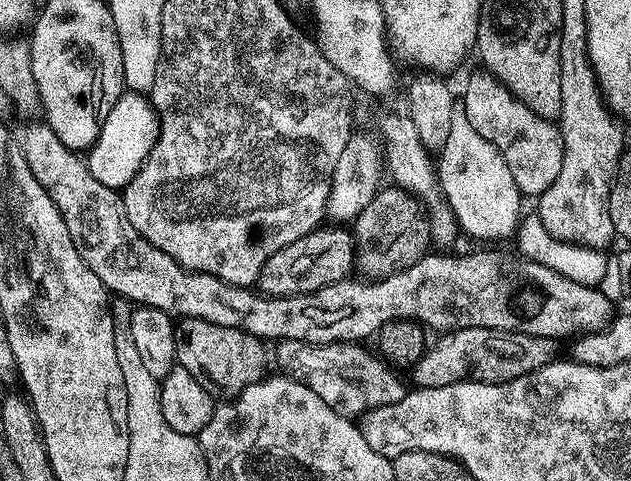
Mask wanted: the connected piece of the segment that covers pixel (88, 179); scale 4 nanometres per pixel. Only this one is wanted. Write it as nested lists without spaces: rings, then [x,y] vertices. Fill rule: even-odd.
[[[41,123],[31,128],[19,142],[19,149],[25,155],[27,169],[31,169],[35,181],[39,181],[47,197],[55,201],[67,225],[67,233],[71,233],[71,241],[75,241],[75,249],[79,249],[79,257],[83,257],[91,273],[95,273],[95,277],[99,277],[114,296],[122,295],[130,299],[130,304],[154,307],[177,319],[202,319],[211,321],[211,325],[227,325],[227,329],[243,329],[243,333],[251,333],[262,341],[286,339],[304,343],[356,344],[365,341],[361,339],[372,340],[383,325],[396,319],[418,321],[426,328],[434,327],[437,333],[482,327],[522,331],[535,337],[564,341],[565,338],[568,340],[605,330],[615,315],[601,289],[579,285],[579,281],[571,281],[571,277],[555,273],[555,269],[547,269],[547,265],[539,265],[524,257],[512,259],[501,251],[473,251],[470,255],[457,256],[430,253],[415,265],[385,279],[356,283],[356,278],[350,277],[310,295],[266,295],[253,287],[228,283],[211,273],[188,271],[182,263],[163,253],[163,249],[151,245],[151,241],[144,239],[135,225],[131,225],[122,192],[103,185],[103,181],[95,181],[89,172],[88,162],[78,152],[63,145],[48,124]]]

